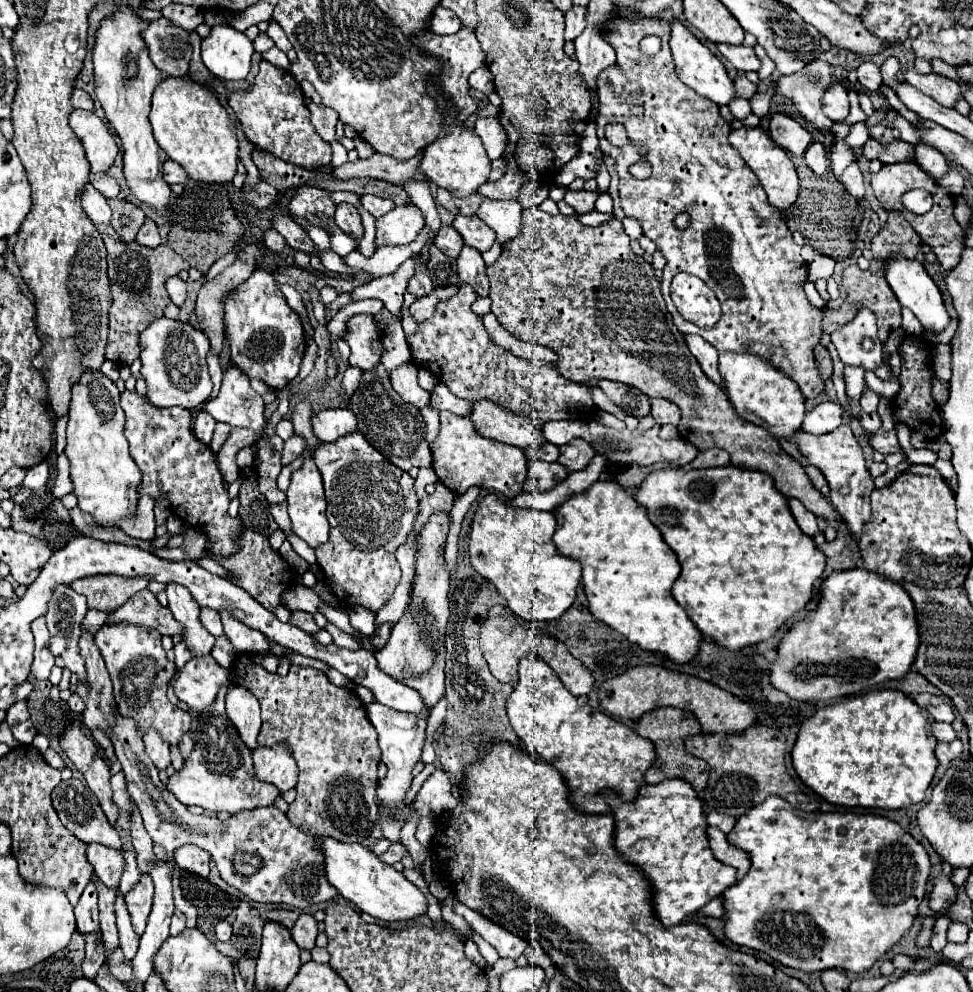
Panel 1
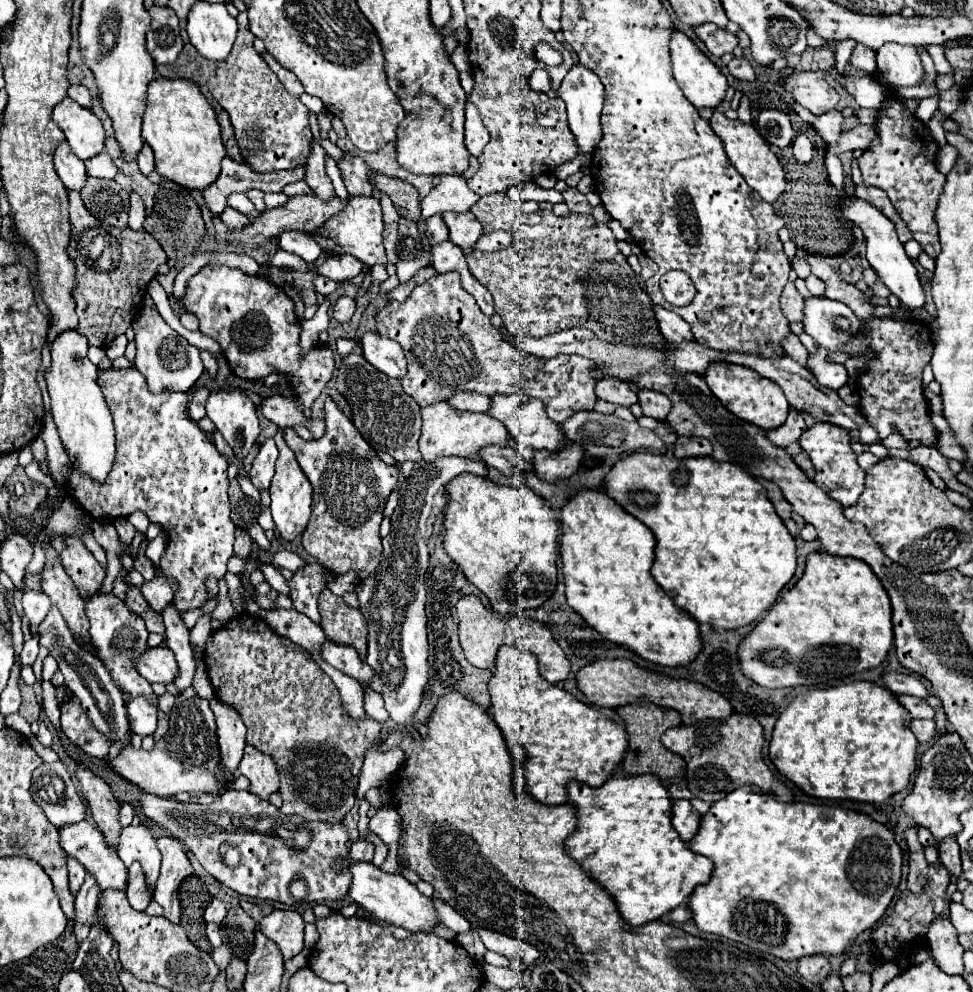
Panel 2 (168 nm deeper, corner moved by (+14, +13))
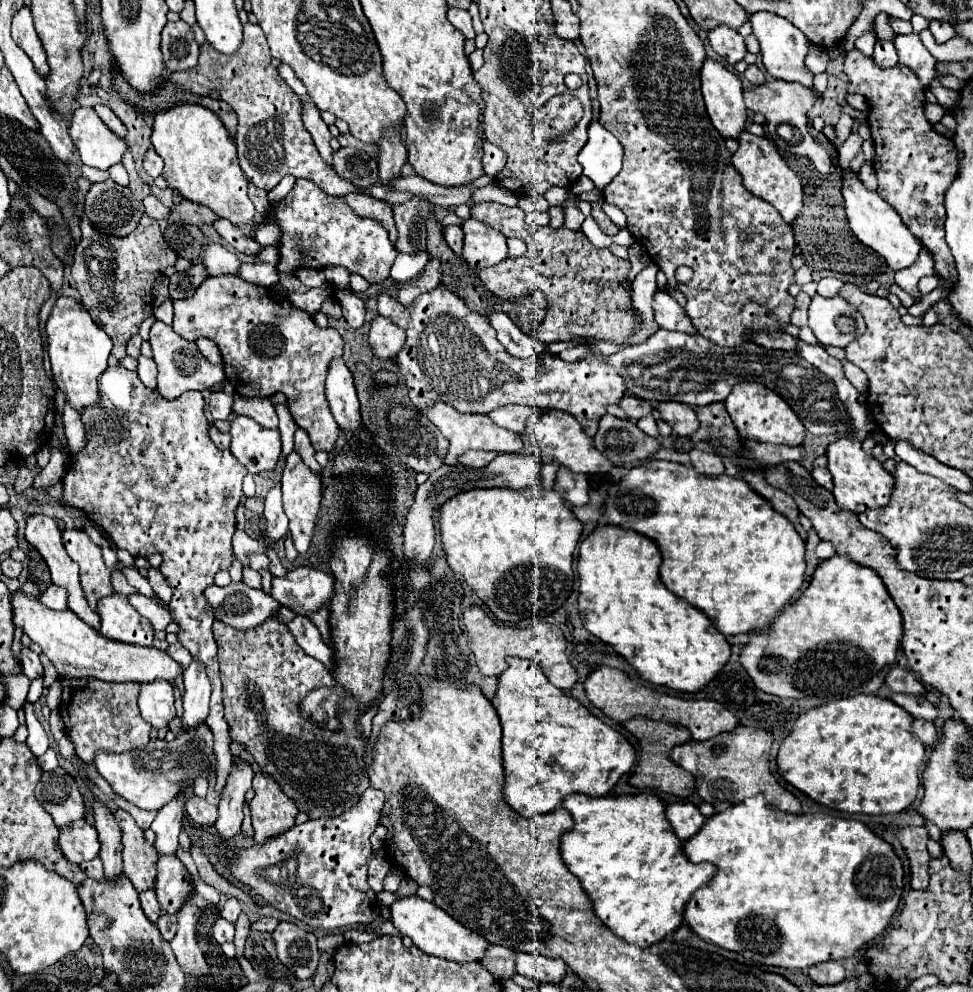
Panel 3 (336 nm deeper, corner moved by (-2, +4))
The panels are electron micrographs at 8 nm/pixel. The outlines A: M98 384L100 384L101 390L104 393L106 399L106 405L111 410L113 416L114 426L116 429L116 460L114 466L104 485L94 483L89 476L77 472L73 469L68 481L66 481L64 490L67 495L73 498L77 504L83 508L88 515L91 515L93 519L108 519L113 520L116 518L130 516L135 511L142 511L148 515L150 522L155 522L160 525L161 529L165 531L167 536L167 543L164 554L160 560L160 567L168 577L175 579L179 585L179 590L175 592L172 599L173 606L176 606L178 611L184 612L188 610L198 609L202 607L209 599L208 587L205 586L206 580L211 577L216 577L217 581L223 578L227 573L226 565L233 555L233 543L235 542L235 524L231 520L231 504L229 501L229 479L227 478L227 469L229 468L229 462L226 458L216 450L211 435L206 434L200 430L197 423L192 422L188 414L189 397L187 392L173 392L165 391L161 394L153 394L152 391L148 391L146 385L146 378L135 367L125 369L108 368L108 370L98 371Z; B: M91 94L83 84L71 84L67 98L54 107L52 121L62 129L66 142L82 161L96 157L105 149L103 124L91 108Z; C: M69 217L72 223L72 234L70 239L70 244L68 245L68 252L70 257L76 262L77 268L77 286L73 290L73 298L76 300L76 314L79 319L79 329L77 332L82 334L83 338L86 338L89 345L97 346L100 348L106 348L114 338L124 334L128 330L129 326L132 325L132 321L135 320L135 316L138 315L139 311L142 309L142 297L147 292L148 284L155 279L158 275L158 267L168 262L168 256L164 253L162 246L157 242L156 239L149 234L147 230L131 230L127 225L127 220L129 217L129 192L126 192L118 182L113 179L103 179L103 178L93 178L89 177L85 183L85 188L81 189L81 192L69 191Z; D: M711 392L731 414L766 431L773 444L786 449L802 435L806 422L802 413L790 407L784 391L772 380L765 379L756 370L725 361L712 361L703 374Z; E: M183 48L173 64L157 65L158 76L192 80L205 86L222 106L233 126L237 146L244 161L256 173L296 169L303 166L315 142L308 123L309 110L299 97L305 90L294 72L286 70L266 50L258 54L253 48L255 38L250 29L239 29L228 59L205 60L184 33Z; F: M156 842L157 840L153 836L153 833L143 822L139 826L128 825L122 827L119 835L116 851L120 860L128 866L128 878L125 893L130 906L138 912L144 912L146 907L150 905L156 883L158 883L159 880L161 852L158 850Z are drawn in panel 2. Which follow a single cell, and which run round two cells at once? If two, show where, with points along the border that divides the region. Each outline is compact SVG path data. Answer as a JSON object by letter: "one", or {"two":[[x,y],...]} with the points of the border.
{"A":"one","B":{"two":[[67,98],[70,97],[89,109]]},"C":{"two":[[79,192],[85,207],[97,219],[115,227],[126,226]]},"D":{"two":[[791,407],[781,424],[766,431]]},"E":{"two":[[261,54],[283,87],[298,99]]},"F":{"two":[[128,866],[134,861],[140,865],[148,893],[151,897]]}}

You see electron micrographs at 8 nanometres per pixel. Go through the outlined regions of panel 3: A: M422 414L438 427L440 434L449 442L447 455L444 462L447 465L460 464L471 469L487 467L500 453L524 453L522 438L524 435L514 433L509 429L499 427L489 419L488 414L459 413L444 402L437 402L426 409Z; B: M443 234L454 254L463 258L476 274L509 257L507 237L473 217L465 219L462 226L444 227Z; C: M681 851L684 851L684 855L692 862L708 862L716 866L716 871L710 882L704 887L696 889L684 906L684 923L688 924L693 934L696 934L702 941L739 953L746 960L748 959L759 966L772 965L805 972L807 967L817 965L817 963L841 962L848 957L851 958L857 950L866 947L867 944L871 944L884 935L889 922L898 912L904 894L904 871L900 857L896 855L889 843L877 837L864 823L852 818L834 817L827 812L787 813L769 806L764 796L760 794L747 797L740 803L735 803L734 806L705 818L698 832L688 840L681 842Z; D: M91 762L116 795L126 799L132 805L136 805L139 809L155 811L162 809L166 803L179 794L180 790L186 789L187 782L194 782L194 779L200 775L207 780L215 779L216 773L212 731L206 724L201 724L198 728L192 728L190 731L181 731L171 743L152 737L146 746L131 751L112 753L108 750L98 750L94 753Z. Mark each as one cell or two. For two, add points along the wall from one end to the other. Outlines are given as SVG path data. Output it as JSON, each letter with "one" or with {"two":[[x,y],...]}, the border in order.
{"A":{"two":[[498,453],[491,450],[469,449],[457,459],[458,463]]},"B":{"two":[[462,226],[463,247],[461,256]]},"C":"one","D":"one"}

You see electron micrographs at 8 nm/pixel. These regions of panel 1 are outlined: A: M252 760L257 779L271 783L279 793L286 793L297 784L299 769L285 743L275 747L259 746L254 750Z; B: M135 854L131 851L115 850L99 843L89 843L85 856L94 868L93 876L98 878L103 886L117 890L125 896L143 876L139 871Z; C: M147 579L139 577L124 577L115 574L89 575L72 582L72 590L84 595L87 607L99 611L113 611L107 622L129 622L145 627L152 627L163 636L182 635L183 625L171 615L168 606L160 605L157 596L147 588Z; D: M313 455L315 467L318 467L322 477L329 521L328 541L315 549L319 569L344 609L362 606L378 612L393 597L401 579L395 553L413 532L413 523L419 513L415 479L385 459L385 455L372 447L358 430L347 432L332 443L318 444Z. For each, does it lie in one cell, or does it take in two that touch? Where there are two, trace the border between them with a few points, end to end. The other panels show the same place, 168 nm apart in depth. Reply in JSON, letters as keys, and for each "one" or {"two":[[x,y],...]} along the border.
{"A":"one","B":{"two":[[124,851],[123,859],[125,863],[123,865],[123,872],[119,877],[117,890]]},"C":{"two":[[147,588],[142,588],[120,606],[112,610]]},"D":"one"}

